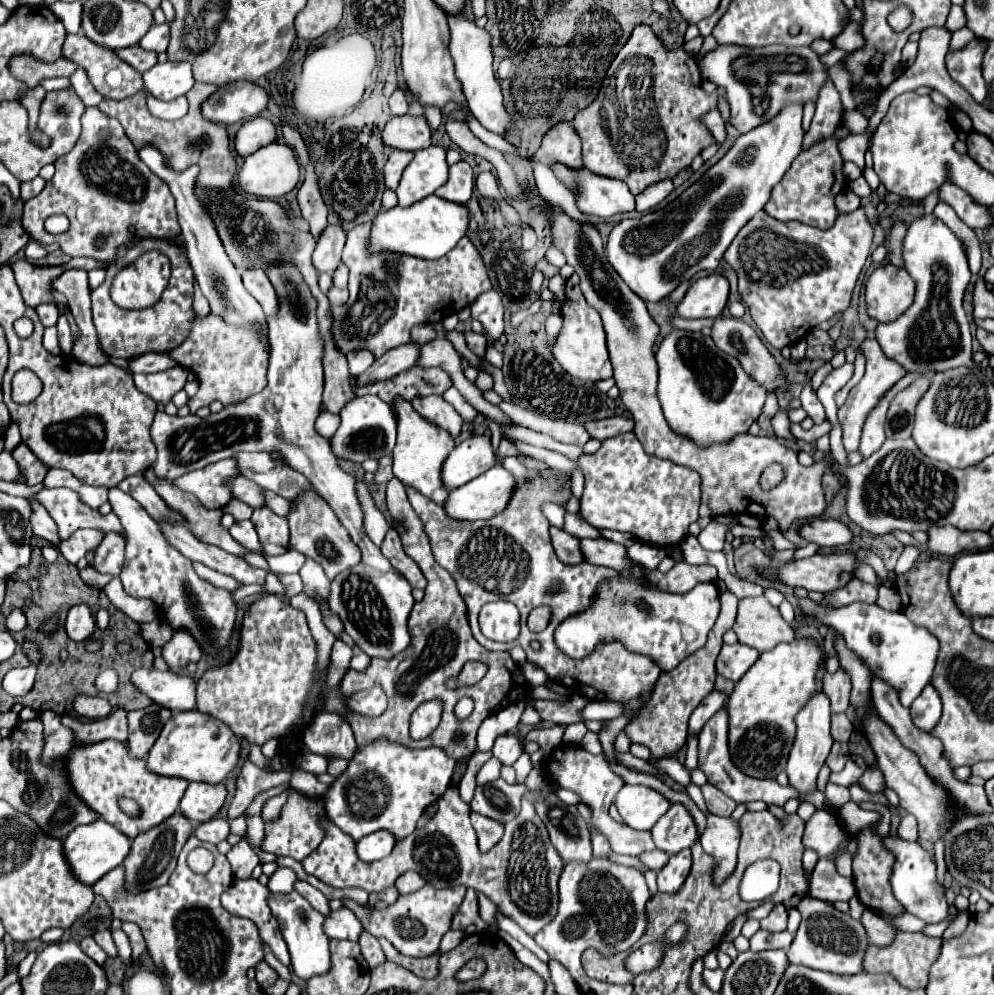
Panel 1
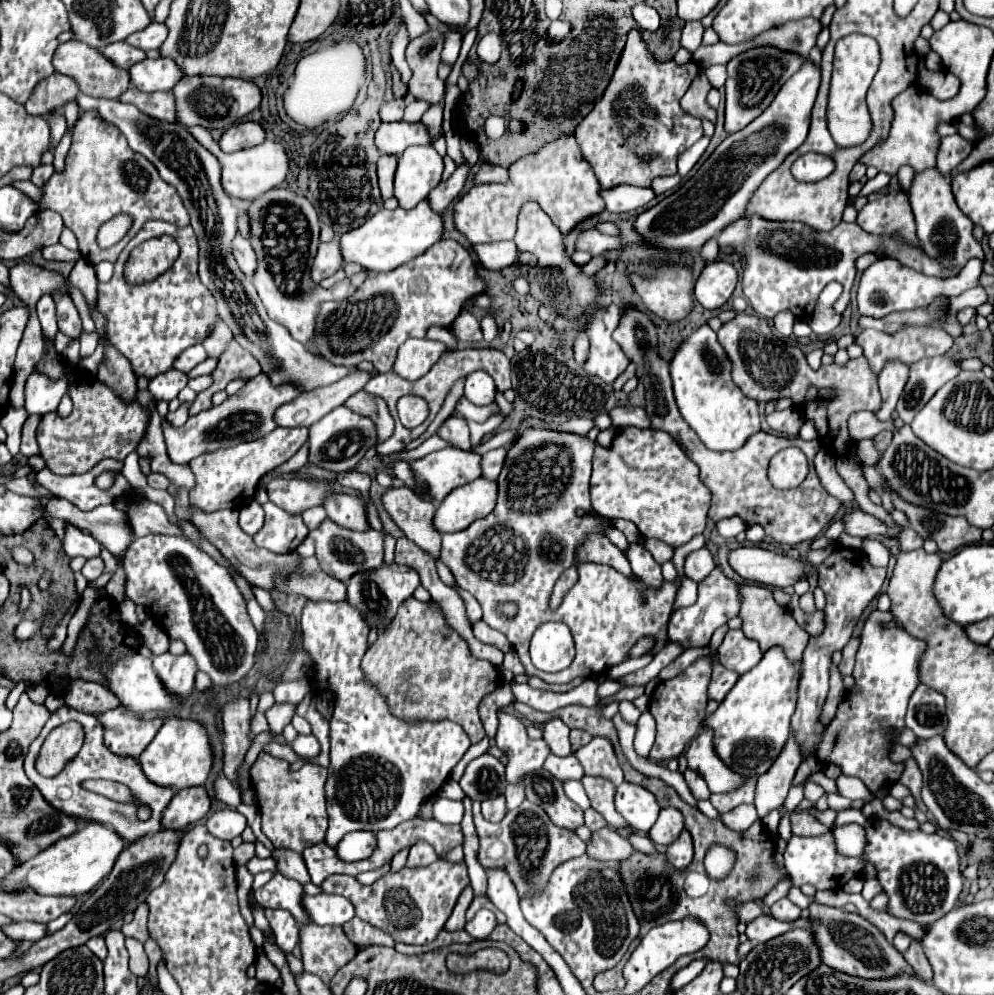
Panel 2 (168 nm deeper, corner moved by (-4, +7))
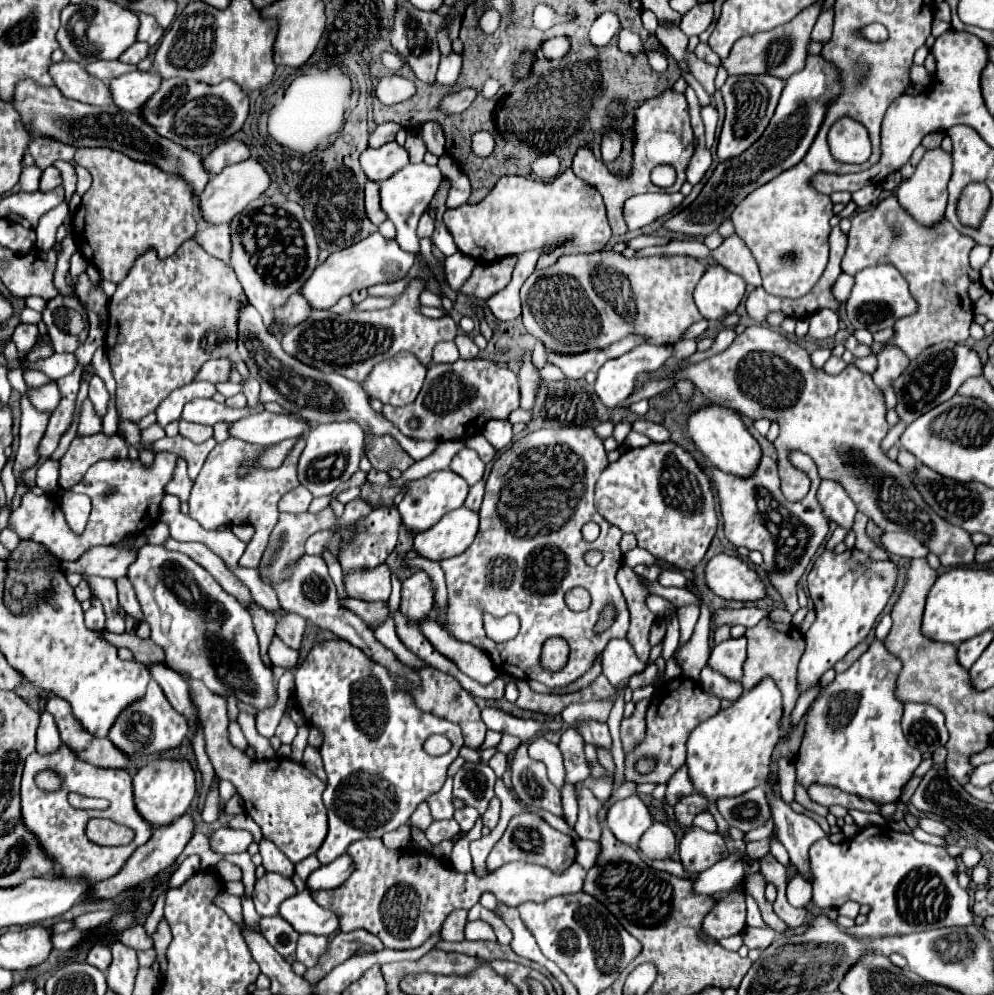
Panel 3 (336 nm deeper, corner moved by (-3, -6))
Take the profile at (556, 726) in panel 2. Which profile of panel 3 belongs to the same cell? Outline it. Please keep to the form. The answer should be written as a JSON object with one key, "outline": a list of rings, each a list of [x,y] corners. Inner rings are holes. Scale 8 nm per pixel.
{"outline":[[[523,742],[511,760],[511,782],[517,796],[529,806],[543,808],[559,818],[563,818],[561,808],[561,792],[549,782],[545,764],[533,760],[527,752],[527,744]]]}

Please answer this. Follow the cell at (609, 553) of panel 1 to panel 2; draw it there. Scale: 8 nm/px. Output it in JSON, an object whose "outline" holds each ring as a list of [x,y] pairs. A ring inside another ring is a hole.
{"outline":[[[632,543],[628,549],[628,561],[632,563],[632,571],[638,579],[644,581],[644,585],[648,589],[658,589],[662,587],[662,573],[660,573],[660,565],[652,559],[650,551],[646,547],[642,547],[640,543]]]}

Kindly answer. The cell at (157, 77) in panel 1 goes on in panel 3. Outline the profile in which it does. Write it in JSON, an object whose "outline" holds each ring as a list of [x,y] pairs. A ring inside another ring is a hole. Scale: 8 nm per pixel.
{"outline":[[[141,70],[119,76],[109,84],[113,102],[127,112],[139,112],[141,106],[153,96],[153,92],[157,92],[161,80],[163,78],[157,76],[155,72],[141,72]]]}

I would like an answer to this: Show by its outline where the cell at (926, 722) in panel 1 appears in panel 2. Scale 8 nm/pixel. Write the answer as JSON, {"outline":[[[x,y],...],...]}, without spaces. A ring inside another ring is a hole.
{"outline":[[[918,685],[908,703],[906,727],[912,729],[918,739],[942,735],[946,729],[944,697],[926,685]]]}

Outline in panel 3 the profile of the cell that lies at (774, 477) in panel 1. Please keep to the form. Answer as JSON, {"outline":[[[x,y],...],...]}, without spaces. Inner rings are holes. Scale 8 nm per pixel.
{"outline":[[[749,326],[721,354],[676,370],[678,364],[695,352],[694,339],[675,342],[673,356],[661,370],[641,376],[635,392],[647,382],[664,378],[665,368],[673,369],[674,385],[681,378],[689,378],[709,400],[735,408],[751,420],[769,418],[781,426],[775,448],[779,454],[781,492],[789,502],[799,502],[809,492],[807,474],[789,462],[789,452],[801,450],[815,460],[819,476],[839,482],[853,498],[857,510],[867,514],[883,532],[909,532],[917,536],[917,540],[927,544],[929,552],[939,556],[941,564],[947,568],[971,564],[975,560],[977,548],[971,542],[971,536],[963,528],[945,522],[933,510],[923,508],[925,502],[911,484],[907,472],[881,452],[879,444],[889,430],[885,420],[887,408],[871,374],[861,372],[855,364],[849,364],[837,376],[815,370],[805,348],[787,340],[783,334],[773,332],[769,326]]]}

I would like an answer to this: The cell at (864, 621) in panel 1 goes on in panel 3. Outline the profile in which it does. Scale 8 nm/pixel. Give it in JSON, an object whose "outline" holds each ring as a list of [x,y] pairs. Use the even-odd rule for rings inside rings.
{"outline":[[[873,640],[869,650],[843,674],[837,674],[835,682],[821,690],[817,700],[811,704],[805,740],[801,744],[799,756],[795,758],[797,780],[807,788],[809,784],[831,784],[843,792],[855,794],[863,800],[871,800],[879,806],[897,802],[903,786],[911,780],[913,770],[921,764],[921,752],[907,744],[901,732],[901,708],[903,702],[897,700],[897,676],[901,672],[901,662],[887,652],[883,640]]]}

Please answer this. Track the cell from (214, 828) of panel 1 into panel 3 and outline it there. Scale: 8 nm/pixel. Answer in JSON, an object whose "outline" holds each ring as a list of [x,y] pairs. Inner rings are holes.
{"outline":[[[229,826],[215,830],[209,838],[211,850],[219,852],[223,856],[231,854],[231,852],[245,852],[251,842],[253,842],[253,838],[247,830],[233,830]]]}

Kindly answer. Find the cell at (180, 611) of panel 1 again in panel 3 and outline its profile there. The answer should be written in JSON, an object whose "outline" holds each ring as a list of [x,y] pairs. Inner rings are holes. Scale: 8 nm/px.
{"outline":[[[143,546],[137,550],[137,560],[129,566],[127,578],[135,588],[145,622],[151,626],[151,640],[163,648],[169,668],[187,672],[191,678],[201,680],[211,692],[225,698],[237,696],[241,702],[251,704],[257,710],[275,704],[277,696],[271,686],[273,674],[259,658],[259,644],[247,608],[237,604],[237,600],[233,600],[233,596],[229,596],[203,566],[181,552],[171,552],[163,546]]]}

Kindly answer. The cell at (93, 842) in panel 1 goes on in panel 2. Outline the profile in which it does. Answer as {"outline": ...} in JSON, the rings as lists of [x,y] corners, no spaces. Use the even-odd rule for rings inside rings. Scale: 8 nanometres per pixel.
{"outline":[[[86,823],[86,827],[70,835],[70,839],[60,839],[58,843],[54,843],[54,847],[42,851],[42,855],[36,855],[34,859],[22,863],[20,867],[14,867],[2,879],[2,891],[22,893],[30,887],[38,895],[56,895],[56,897],[84,895],[92,891],[112,871],[114,859],[118,859],[122,849],[124,843],[122,839],[118,839],[118,835],[114,835],[114,831],[98,823]]]}

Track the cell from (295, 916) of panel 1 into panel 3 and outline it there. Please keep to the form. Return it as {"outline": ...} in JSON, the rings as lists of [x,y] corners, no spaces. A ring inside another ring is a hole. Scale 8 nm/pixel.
{"outline":[[[265,874],[257,880],[253,892],[253,904],[259,916],[277,916],[277,908],[283,900],[297,894],[295,884],[279,874]]]}

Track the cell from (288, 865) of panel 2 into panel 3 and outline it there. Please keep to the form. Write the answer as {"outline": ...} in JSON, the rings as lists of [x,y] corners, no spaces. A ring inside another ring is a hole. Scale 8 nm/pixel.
{"outline":[[[263,838],[259,844],[259,854],[263,856],[263,868],[267,872],[277,872],[285,878],[293,878],[295,866],[289,862],[289,858],[273,842]]]}

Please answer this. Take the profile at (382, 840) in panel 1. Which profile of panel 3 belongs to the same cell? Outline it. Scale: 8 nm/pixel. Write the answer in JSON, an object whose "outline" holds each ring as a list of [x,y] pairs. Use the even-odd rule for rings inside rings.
{"outline":[[[345,852],[341,854],[337,860],[333,860],[333,864],[321,866],[319,870],[315,870],[309,878],[307,878],[307,890],[327,890],[327,888],[337,888],[339,884],[343,884],[345,878],[351,876],[355,864],[353,858]]]}

